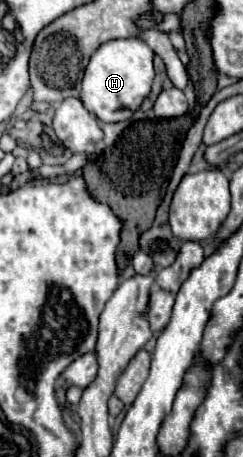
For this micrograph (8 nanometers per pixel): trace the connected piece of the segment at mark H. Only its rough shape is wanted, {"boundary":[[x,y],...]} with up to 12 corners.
{"boundary":[[104,42],[80,100],[102,122],[128,120],[150,94],[154,52]]}

